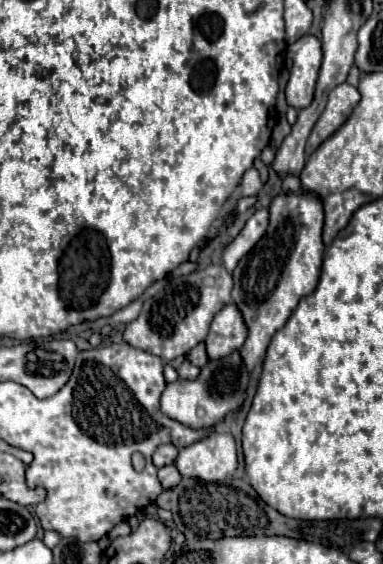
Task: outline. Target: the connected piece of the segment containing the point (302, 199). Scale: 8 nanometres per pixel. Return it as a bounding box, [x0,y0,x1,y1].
[232,195,324,373]

